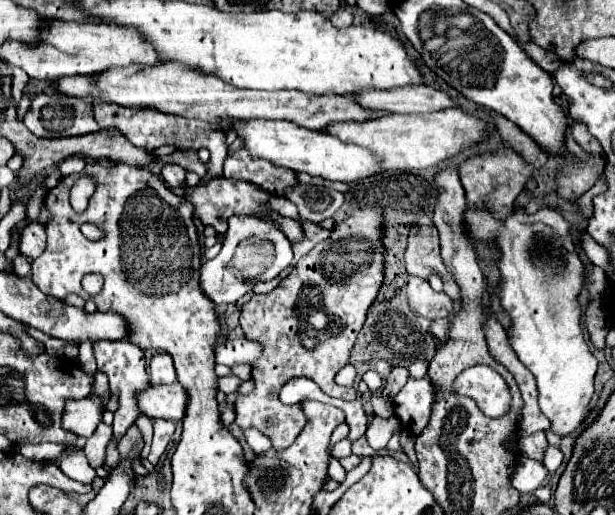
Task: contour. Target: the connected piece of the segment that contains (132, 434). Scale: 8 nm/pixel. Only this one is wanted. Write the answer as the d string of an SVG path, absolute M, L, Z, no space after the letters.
M131 425L131 427L127 429L127 433L121 437L117 445L122 459L127 457L133 459L133 469L135 469L137 475L147 475L145 467L143 467L141 461L139 461L139 455L143 446L143 438L137 425Z

